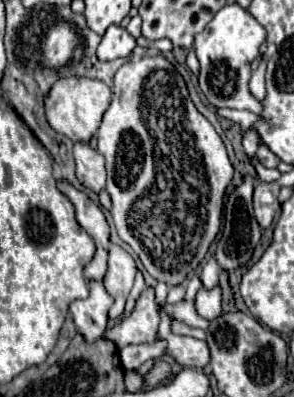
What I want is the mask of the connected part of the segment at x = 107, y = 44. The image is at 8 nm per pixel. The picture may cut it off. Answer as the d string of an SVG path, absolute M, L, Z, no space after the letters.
M125 17L121 26L109 26L107 32L103 34L103 40L97 48L97 58L101 62L109 62L109 60L117 60L117 58L129 58L137 46L137 40L125 30L129 24L130 17Z

